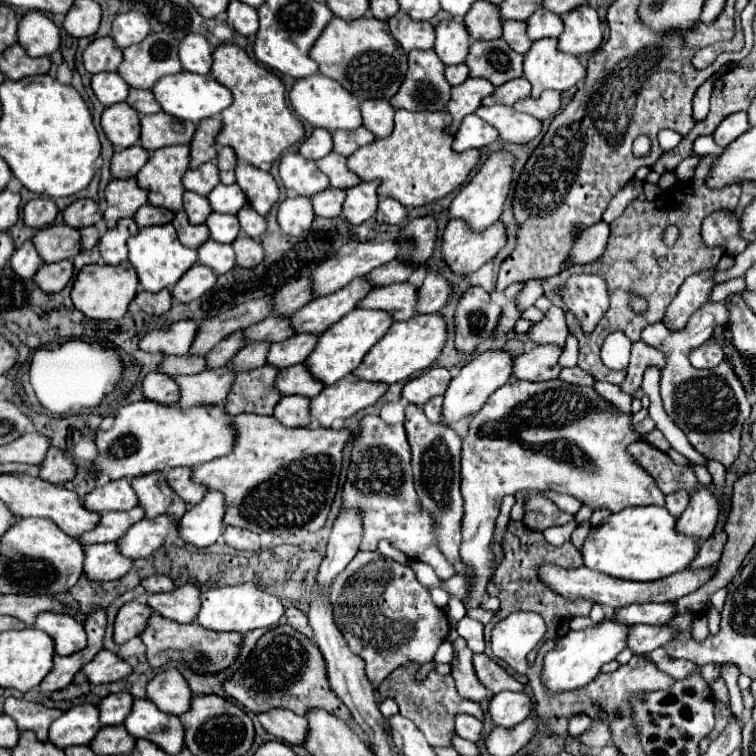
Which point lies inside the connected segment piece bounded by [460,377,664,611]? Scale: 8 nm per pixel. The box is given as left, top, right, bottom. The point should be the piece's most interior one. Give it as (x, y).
(548, 436)

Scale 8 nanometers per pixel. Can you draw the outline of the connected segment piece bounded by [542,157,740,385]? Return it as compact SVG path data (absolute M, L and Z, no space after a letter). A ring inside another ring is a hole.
M714 157L700 159L700 163L694 171L694 179L690 181L690 193L686 193L680 201L678 201L678 189L676 189L676 193L672 193L672 191L664 193L660 197L662 203L660 203L660 199L658 199L658 203L656 201L648 203L648 201L640 201L640 199L632 201L626 207L626 211L616 221L610 223L608 247L604 251L604 257L596 259L596 263L570 267L560 275L542 279L544 287L550 289L550 295L554 295L556 289L562 287L572 273L596 273L606 279L608 289L610 289L610 309L604 313L604 317L600 319L600 323L596 325L596 329L590 335L584 335L584 339L578 339L580 341L578 367L584 367L598 381L608 381L608 383L620 385L626 377L626 369L608 371L600 359L600 347L602 347L606 335L610 335L614 331L622 331L630 341L638 341L640 333L642 333L640 327L662 321L666 307L676 297L676 291L680 289L684 279L702 269L714 269L716 263L720 261L720 257L724 255L722 247L708 247L704 243L704 239L700 235L702 221L708 215L712 215L714 211L734 211L738 205L740 187L736 187L736 183L730 183L722 189L710 189L706 185L706 179L708 179L712 165L714 165ZM670 225L678 227L678 231L680 231L674 245L664 243L664 233ZM630 289L648 299L648 311L644 315L632 315L628 301L626 301L626 295Z

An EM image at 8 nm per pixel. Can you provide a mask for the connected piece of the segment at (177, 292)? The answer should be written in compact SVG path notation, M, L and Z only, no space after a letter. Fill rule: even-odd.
M192 265L182 277L180 281L174 285L172 289L172 297L180 303L190 303L198 297L202 297L208 289L212 289L216 283L216 275L212 269L204 267L204 265Z

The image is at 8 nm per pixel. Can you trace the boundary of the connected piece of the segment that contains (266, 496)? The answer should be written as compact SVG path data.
M244 413L234 417L234 427L238 431L236 447L230 455L212 459L194 467L192 479L204 483L210 489L222 491L226 495L226 525L236 525L250 529L254 533L264 533L270 529L292 529L304 527L308 531L318 531L324 527L330 513L334 495L338 491L338 479L344 459L344 447L354 437L350 429L328 429L328 427L286 427L274 417Z

